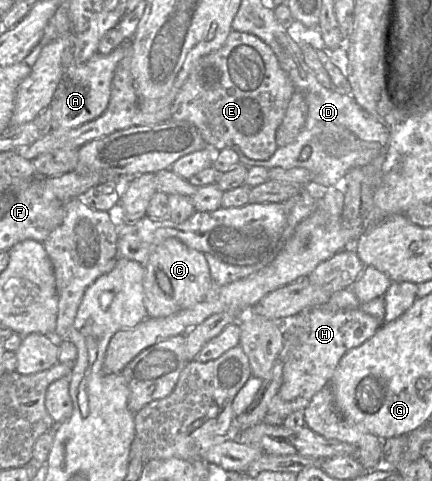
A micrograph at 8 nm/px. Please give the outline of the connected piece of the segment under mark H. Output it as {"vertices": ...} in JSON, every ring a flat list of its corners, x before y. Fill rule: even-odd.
{"vertices":[[323,306,304,309,283,321,286,346,279,353,279,359,284,363,283,381,263,420,270,425,282,425,289,414,304,410,312,397,330,384,342,356,363,344,381,326,376,318,359,309,330,311]]}

